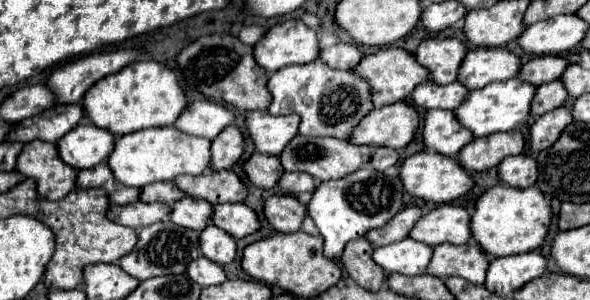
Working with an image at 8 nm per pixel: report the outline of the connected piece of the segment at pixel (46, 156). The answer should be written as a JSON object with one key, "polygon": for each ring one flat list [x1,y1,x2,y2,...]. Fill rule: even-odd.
{"polygon":[[42,140,24,144,16,170,26,178,34,178,38,184,38,196,46,200,62,200,76,188,78,170,58,160,56,144,46,144]]}

